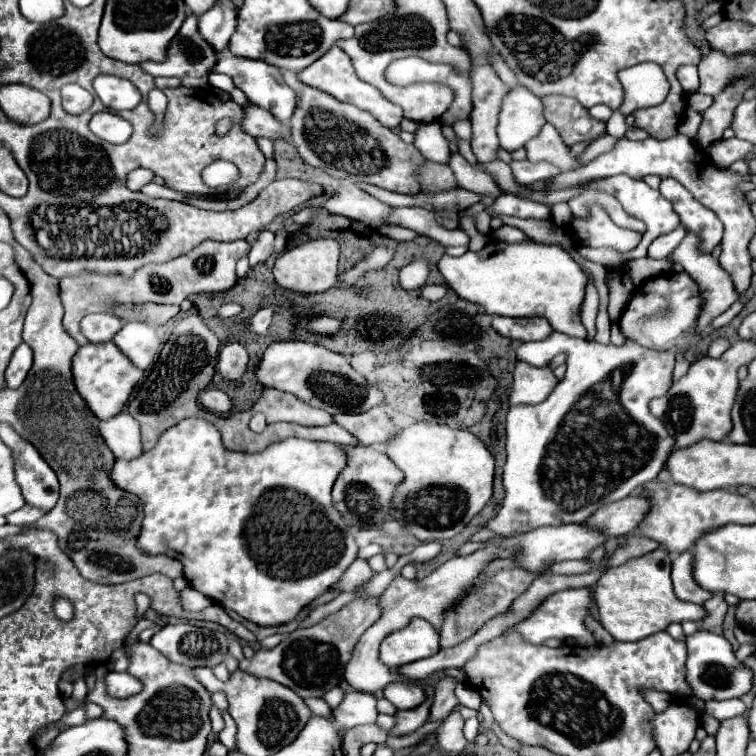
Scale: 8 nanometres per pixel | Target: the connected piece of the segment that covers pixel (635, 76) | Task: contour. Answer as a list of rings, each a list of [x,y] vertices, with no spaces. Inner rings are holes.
[[[651,62],[621,70],[619,80],[625,90],[625,100],[619,110],[625,116],[633,114],[639,108],[657,106],[669,94],[669,82],[667,82],[663,70]]]

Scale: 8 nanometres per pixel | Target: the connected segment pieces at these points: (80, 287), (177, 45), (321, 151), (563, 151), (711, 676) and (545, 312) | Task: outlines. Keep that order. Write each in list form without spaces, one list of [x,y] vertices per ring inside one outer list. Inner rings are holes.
[[[207,240],[199,244],[185,256],[169,260],[165,264],[149,264],[135,272],[133,278],[125,280],[123,276],[101,276],[101,274],[81,274],[61,278],[61,302],[65,308],[63,326],[79,342],[87,344],[87,338],[81,334],[79,322],[83,316],[93,312],[113,312],[119,304],[181,304],[193,294],[215,294],[225,292],[235,284],[235,266],[247,256],[251,244],[247,240],[235,242],[213,242]]]
[[[189,14],[185,18],[179,34],[171,42],[171,48],[167,52],[167,60],[165,62],[143,62],[141,68],[151,76],[175,76],[175,78],[181,78],[181,86],[185,86],[185,88],[209,88],[207,76],[209,76],[215,60],[217,60],[215,50],[199,34],[197,16]]]
[[[285,72],[283,78],[285,84],[297,94],[297,112],[291,116],[291,130],[293,144],[307,164],[319,166],[327,174],[353,184],[369,182],[399,194],[421,192],[415,172],[425,162],[425,158],[413,144],[405,144],[395,130],[379,124],[379,120],[375,120],[369,112],[301,84],[295,78],[295,72]]]
[[[545,124],[541,128],[539,136],[525,144],[525,150],[527,150],[527,160],[549,162],[549,164],[557,166],[561,172],[577,170],[583,166],[579,162],[579,158],[571,154],[569,146],[563,144],[563,138],[559,136],[555,126],[551,126],[551,124]]]
[[[695,632],[687,638],[687,664],[685,664],[685,676],[687,684],[691,684],[691,692],[699,700],[729,700],[729,698],[741,698],[751,690],[753,674],[751,670],[739,662],[733,654],[731,644],[719,636],[709,632]]]
[[[489,242],[481,252],[467,252],[459,258],[443,254],[439,260],[439,272],[447,286],[463,300],[483,306],[489,314],[513,318],[543,316],[557,332],[577,338],[587,336],[581,324],[581,306],[591,276],[581,270],[569,252],[555,244]]]

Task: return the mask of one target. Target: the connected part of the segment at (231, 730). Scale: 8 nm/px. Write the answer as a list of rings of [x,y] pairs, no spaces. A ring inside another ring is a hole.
[[[223,712],[223,720],[225,720],[225,728],[219,734],[219,742],[223,742],[227,746],[227,750],[229,750],[229,754],[231,754],[231,752],[237,750],[235,748],[235,732],[237,732],[237,728],[235,728],[235,722],[229,716],[229,712]]]

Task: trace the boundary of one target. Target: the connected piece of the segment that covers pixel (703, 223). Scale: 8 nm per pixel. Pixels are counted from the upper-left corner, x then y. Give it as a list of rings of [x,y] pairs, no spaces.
[[[663,178],[659,192],[673,204],[673,210],[681,218],[681,226],[703,238],[705,252],[711,252],[721,242],[721,220],[709,208],[699,204],[699,200],[695,200],[695,196],[691,196],[691,192],[681,182],[677,182],[675,178]]]

